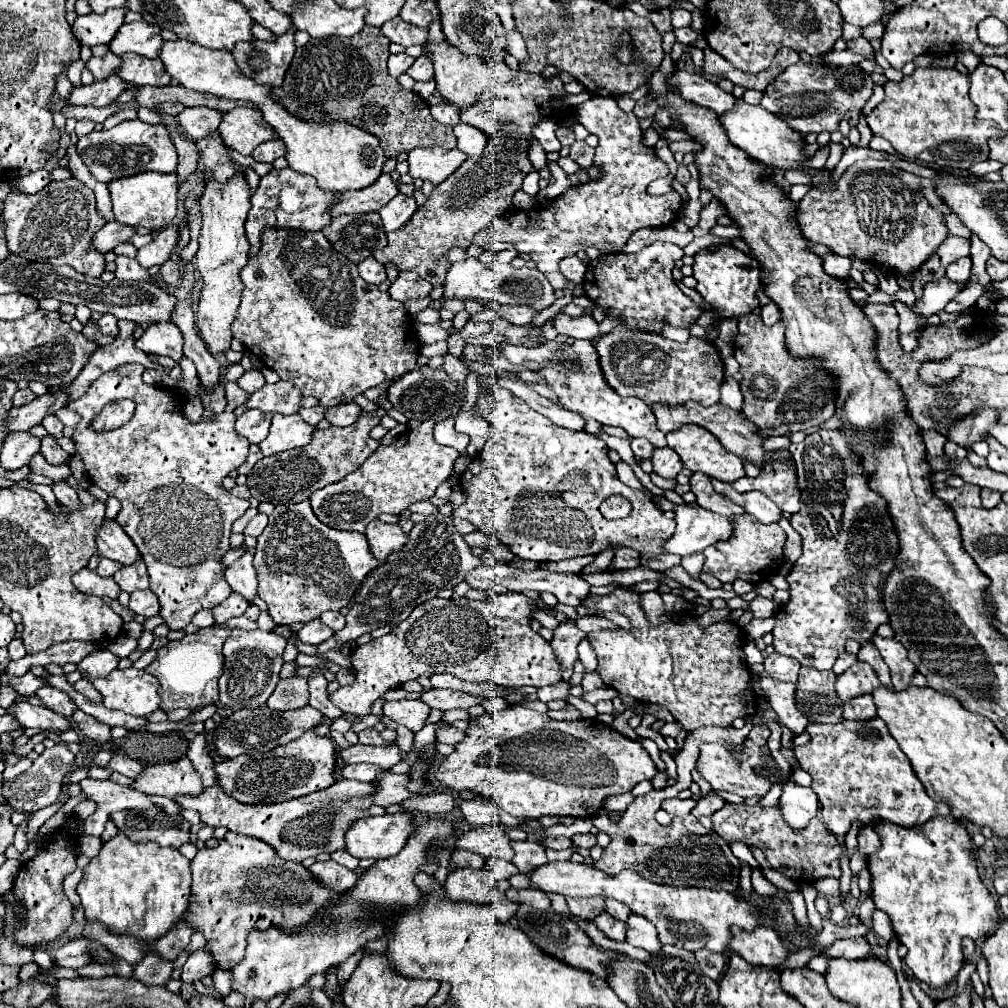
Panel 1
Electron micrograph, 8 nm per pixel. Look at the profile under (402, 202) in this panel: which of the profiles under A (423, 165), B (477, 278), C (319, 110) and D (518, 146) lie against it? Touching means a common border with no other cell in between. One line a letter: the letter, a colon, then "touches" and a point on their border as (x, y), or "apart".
A: apart
B: apart
C: apart
D: touches (406, 222)

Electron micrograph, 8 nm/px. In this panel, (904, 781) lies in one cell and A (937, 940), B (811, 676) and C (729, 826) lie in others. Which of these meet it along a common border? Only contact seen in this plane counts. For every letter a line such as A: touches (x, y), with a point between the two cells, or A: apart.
A: touches (912, 825)
B: touches (825, 722)
C: touches (828, 829)

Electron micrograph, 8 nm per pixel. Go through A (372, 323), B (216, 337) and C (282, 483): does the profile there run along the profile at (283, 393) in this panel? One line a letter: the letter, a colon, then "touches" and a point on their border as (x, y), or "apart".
A: touches (293, 385)
B: apart
C: apart

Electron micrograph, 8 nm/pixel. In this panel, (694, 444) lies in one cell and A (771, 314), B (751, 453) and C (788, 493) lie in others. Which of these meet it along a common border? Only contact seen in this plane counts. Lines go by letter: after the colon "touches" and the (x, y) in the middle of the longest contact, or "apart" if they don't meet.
A: apart
B: touches (711, 433)
C: touches (738, 479)

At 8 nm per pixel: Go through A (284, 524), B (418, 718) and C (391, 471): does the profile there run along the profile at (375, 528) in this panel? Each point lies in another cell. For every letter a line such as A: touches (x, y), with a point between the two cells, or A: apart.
A: touches (370, 549)
B: apart
C: touches (368, 523)

